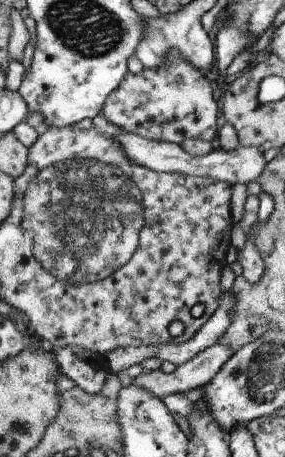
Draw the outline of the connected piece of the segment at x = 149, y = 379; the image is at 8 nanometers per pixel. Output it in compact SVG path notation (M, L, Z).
M213 344L191 360L178 365L172 373L165 373L160 368L146 371L133 378L129 386L135 384L160 399L169 394L186 393L190 389L202 388L209 380L213 380L213 376L233 353L227 346Z

